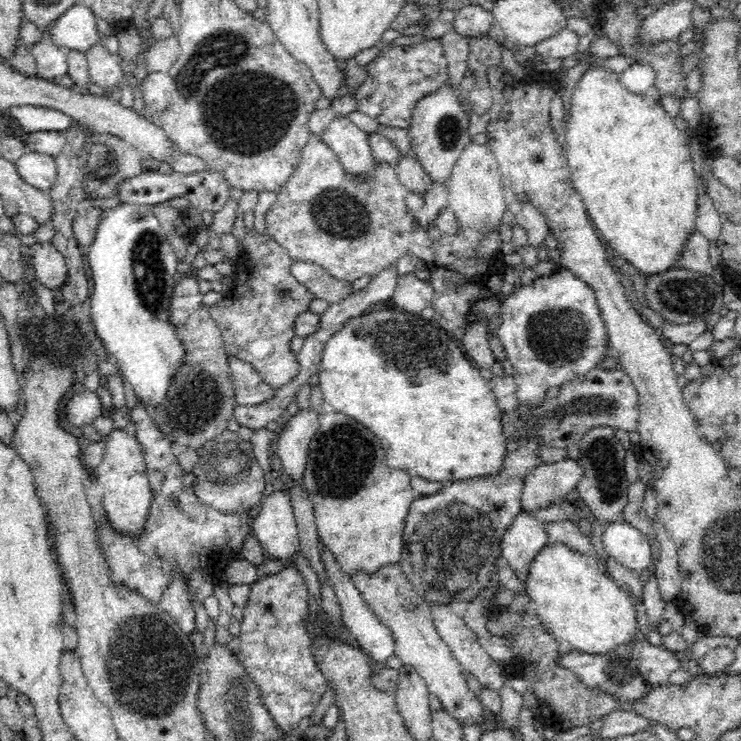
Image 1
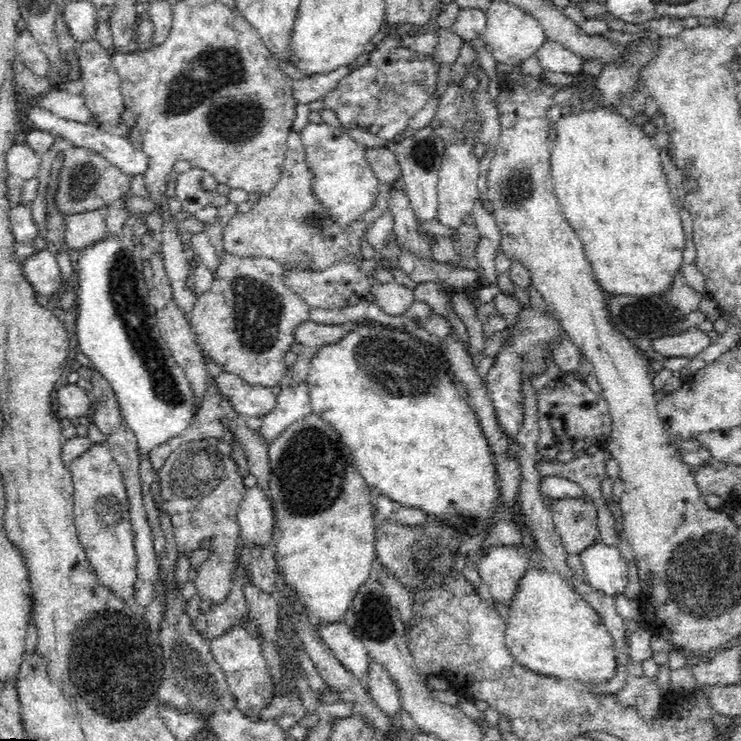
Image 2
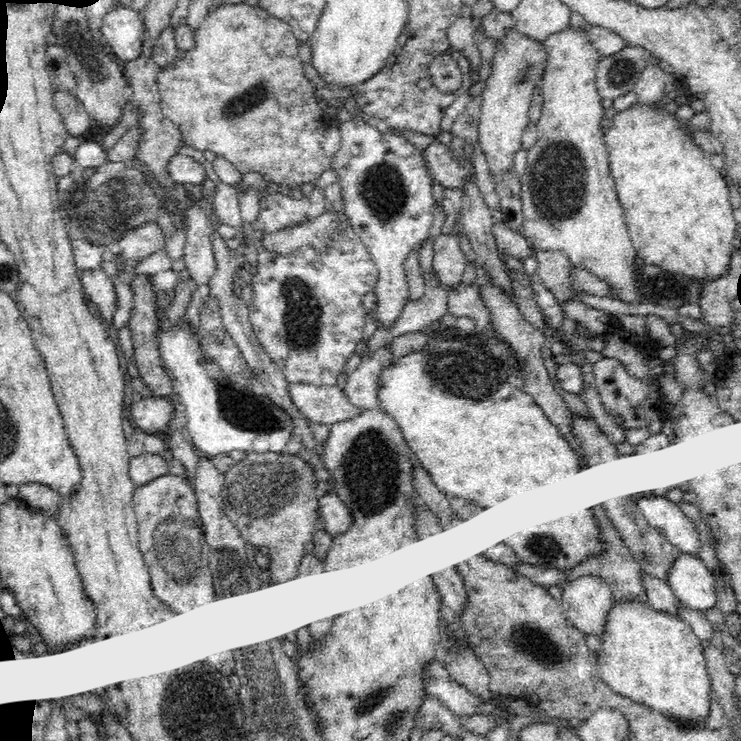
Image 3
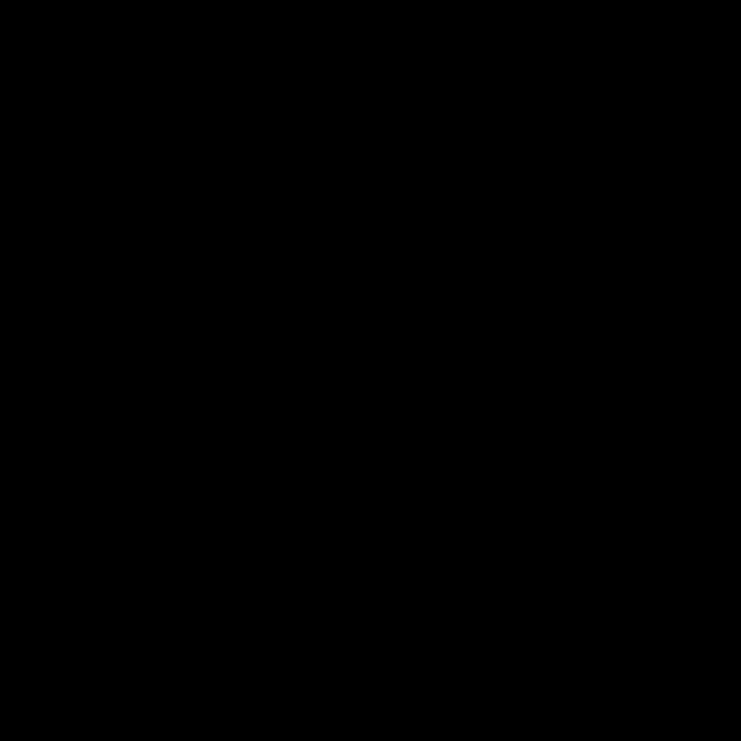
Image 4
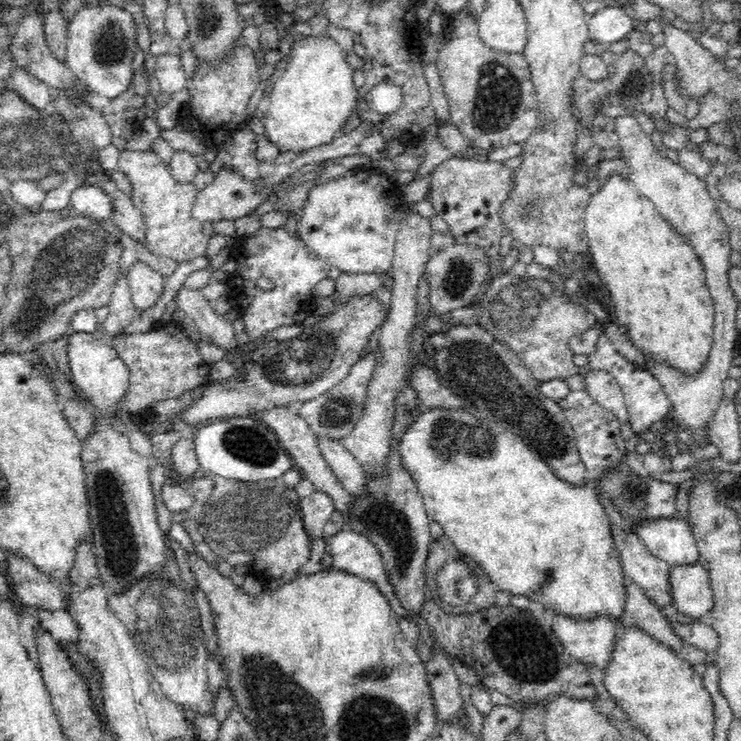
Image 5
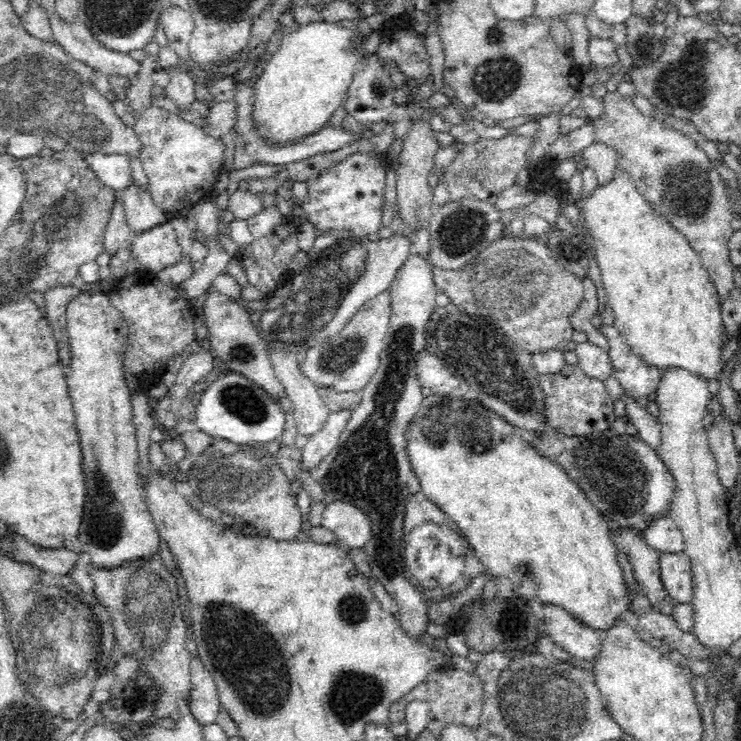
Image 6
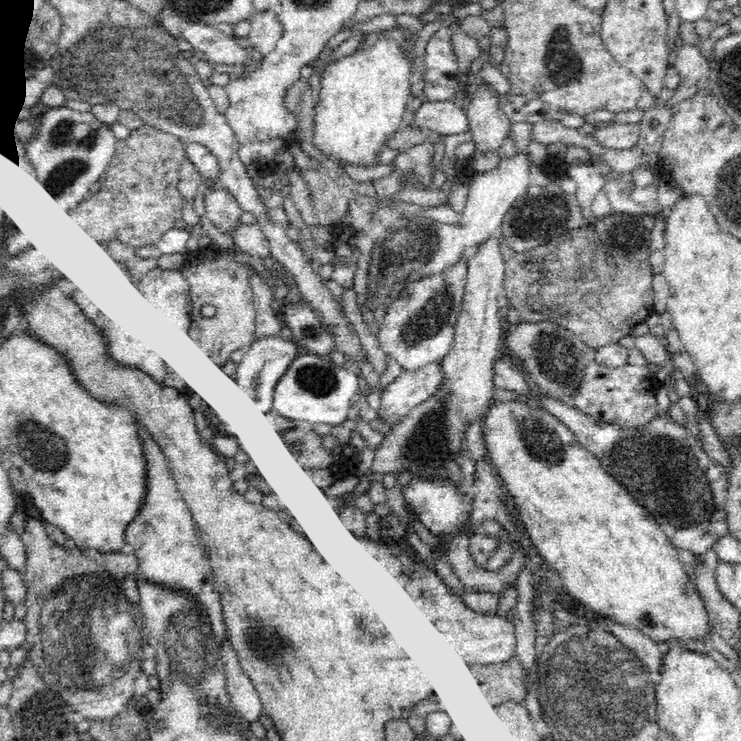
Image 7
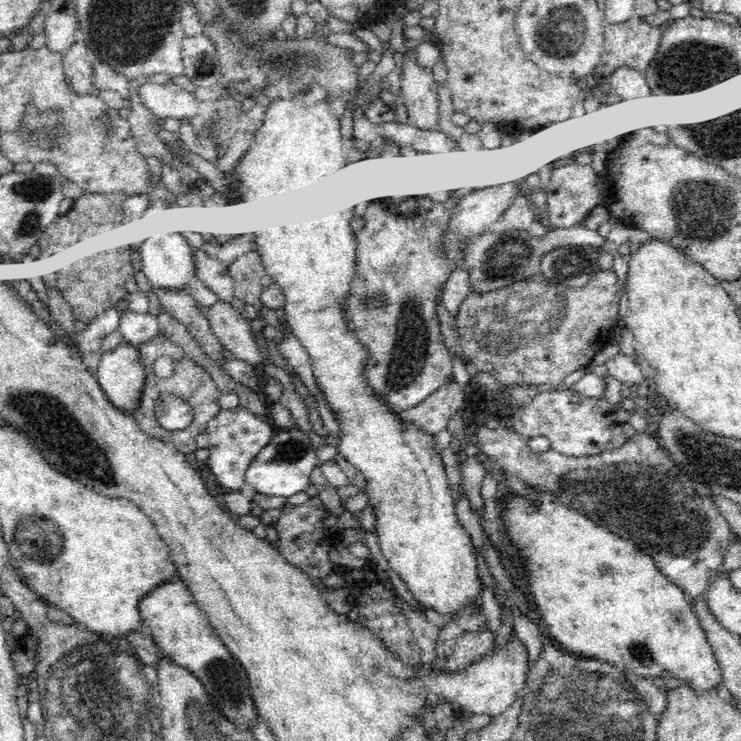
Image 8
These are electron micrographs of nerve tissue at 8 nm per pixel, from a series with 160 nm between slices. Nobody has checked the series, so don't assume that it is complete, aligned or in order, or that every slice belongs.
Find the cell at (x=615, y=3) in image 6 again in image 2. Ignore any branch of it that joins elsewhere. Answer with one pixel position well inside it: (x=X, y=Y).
(x=628, y=5)

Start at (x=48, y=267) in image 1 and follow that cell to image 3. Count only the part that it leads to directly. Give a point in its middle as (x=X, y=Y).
(x=99, y=289)

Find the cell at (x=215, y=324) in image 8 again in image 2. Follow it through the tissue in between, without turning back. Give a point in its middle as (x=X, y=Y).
(x=83, y=230)

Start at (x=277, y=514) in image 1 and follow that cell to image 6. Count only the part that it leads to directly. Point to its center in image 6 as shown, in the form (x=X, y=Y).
(x=353, y=528)

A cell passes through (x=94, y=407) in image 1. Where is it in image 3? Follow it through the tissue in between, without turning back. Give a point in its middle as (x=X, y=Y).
(x=153, y=416)

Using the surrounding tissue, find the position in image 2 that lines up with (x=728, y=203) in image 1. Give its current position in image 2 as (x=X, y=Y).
(x=710, y=224)

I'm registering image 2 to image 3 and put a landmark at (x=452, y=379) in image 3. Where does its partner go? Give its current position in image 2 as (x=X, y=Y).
(x=394, y=379)

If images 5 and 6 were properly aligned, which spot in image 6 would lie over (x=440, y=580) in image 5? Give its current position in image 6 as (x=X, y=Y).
(x=421, y=548)

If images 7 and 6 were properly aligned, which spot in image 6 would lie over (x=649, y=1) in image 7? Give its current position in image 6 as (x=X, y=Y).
(x=570, y=6)

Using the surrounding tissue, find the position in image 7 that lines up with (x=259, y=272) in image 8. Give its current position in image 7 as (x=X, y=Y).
(x=305, y=206)

